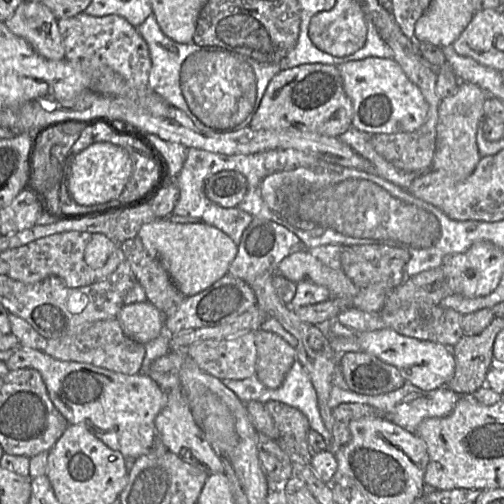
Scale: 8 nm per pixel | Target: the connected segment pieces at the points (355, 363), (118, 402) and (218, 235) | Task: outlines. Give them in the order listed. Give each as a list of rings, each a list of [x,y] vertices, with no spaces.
[[[364,351],[345,353],[339,367],[346,387],[358,394],[381,395],[395,391],[406,383],[395,366]]]
[[[17,348],[6,361],[10,370],[32,368],[40,372],[54,406],[70,425],[81,424],[124,457],[160,456],[168,450],[155,428],[155,418],[167,397],[145,373],[126,375],[75,361],[60,361],[45,351]]]
[[[168,217],[144,224],[137,236],[150,255],[161,262],[177,289],[185,296],[195,295],[228,273],[237,254],[237,244],[220,229],[207,223],[174,223]]]

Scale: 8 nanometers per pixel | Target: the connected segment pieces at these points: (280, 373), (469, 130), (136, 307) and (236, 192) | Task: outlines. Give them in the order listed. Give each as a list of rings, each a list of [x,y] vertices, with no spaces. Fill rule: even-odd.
[[[257,329],[256,375],[266,387],[279,388],[296,361],[296,350],[279,335]]]
[[[460,81],[456,92],[439,104],[436,128],[436,148],[430,170],[443,170],[457,180],[469,177],[482,158],[477,142],[477,128],[484,118],[487,92],[477,84]]]
[[[148,301],[124,305],[117,318],[124,334],[143,345],[164,331],[165,316]]]
[[[221,171],[206,178],[206,197],[223,208],[233,208],[241,202],[248,189],[246,178],[236,171]]]

